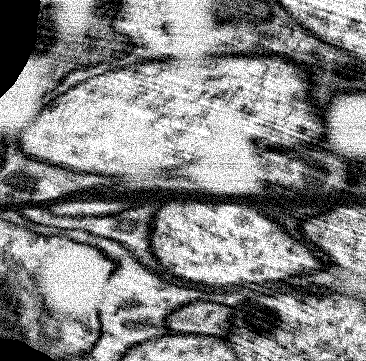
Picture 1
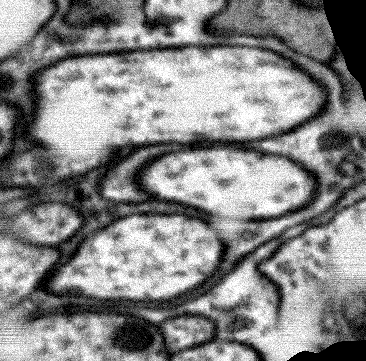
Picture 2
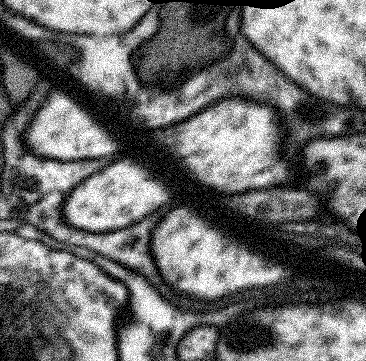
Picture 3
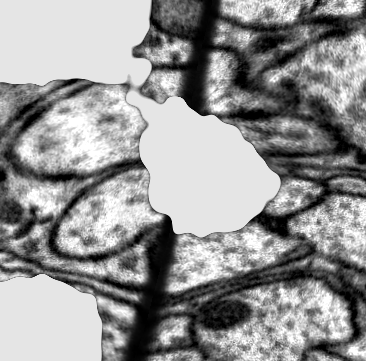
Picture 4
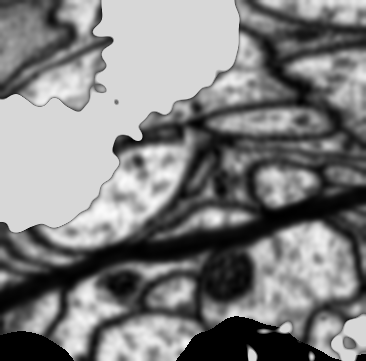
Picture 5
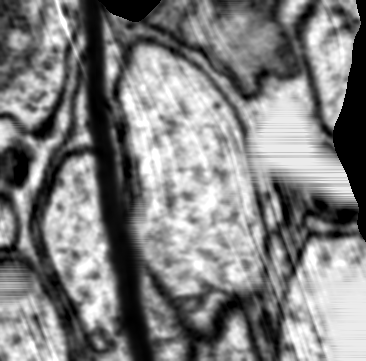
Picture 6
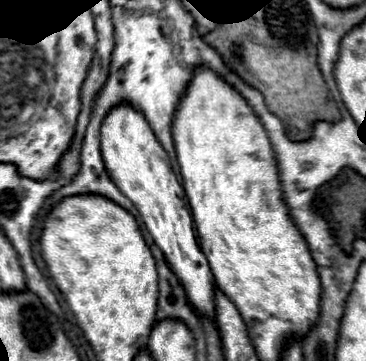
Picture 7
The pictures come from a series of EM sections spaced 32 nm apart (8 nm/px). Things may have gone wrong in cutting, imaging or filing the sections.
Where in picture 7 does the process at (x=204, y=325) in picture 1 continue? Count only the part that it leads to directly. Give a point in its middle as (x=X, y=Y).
(x=0, y=256)

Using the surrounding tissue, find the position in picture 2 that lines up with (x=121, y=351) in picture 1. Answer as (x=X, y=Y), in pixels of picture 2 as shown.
(x=261, y=345)

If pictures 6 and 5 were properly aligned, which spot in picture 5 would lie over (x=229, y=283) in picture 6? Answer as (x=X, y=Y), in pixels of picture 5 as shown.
(x=260, y=66)

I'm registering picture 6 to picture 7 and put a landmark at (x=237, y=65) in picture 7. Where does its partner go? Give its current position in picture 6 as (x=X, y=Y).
(x=178, y=39)

